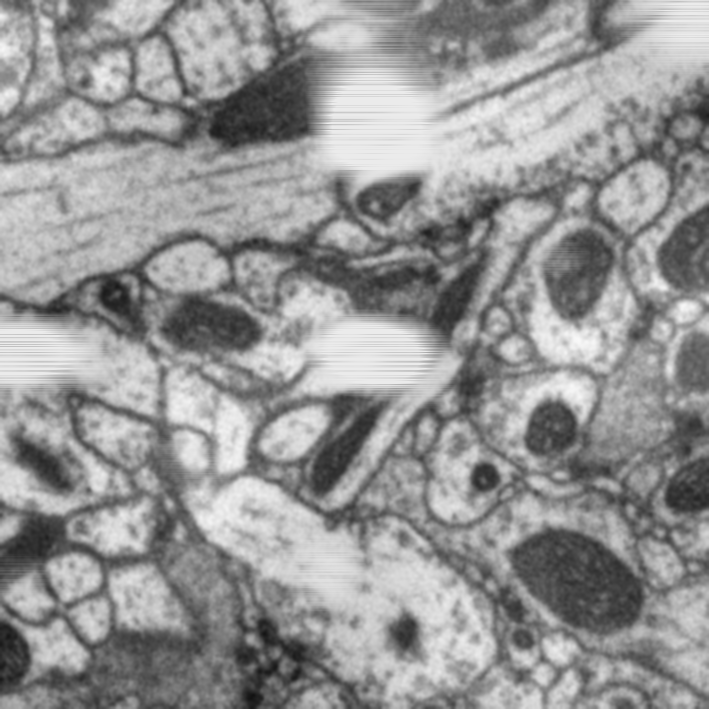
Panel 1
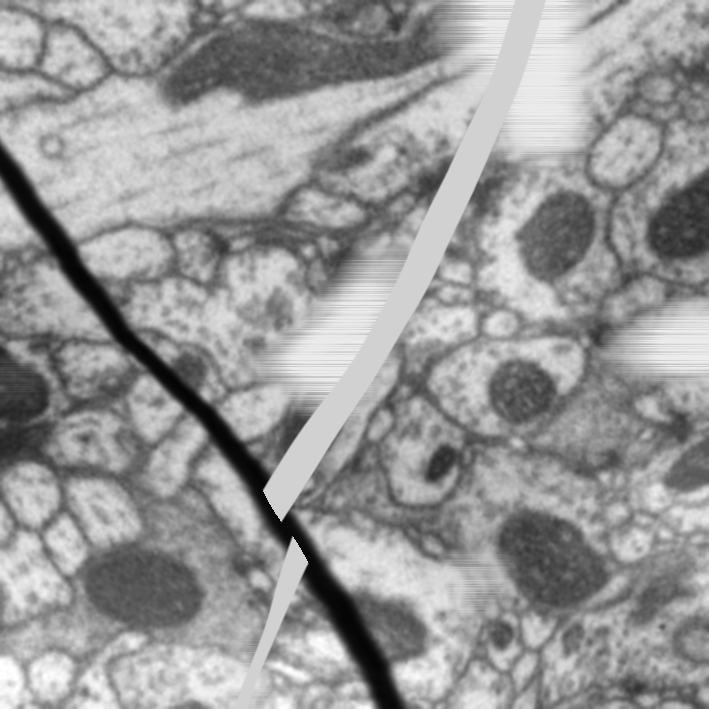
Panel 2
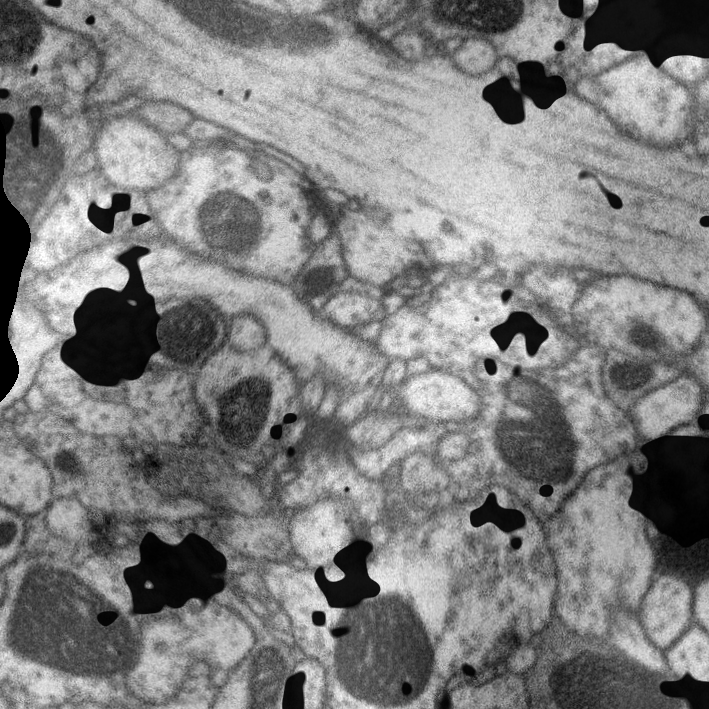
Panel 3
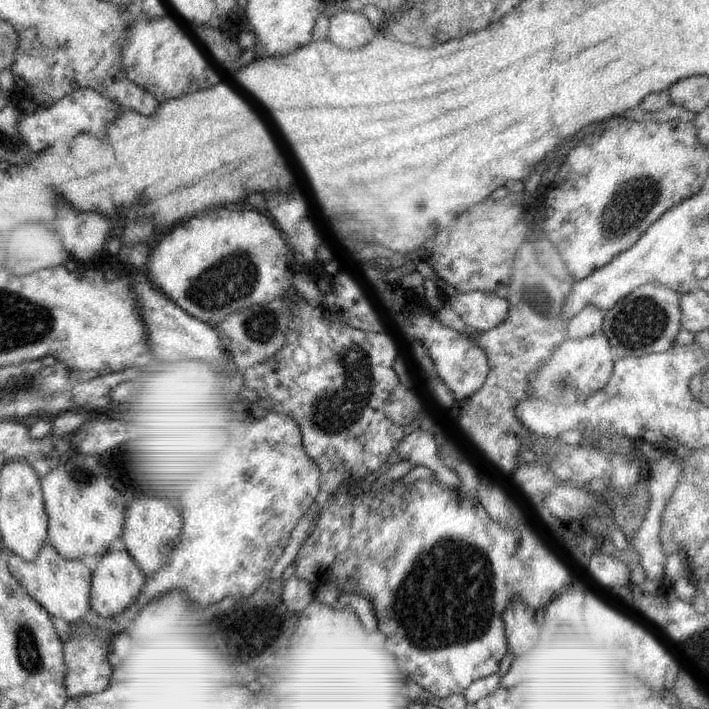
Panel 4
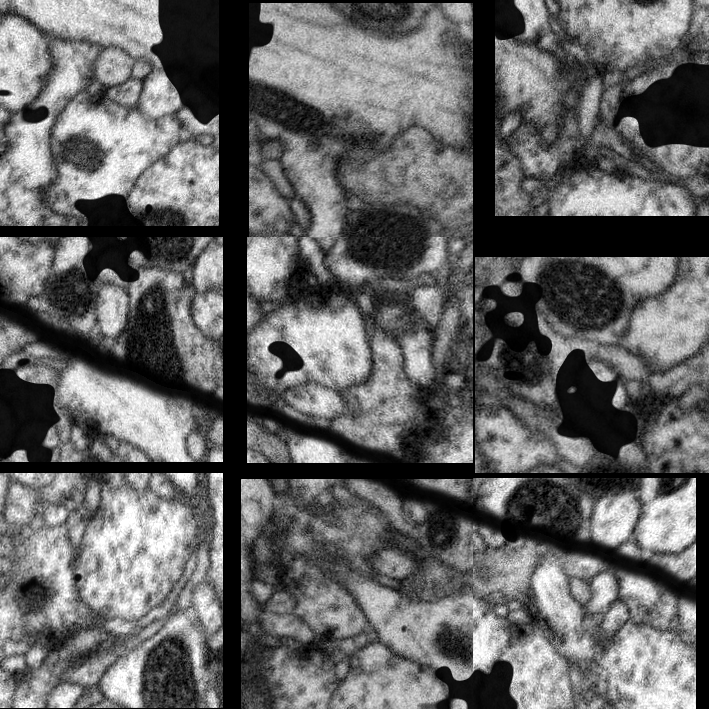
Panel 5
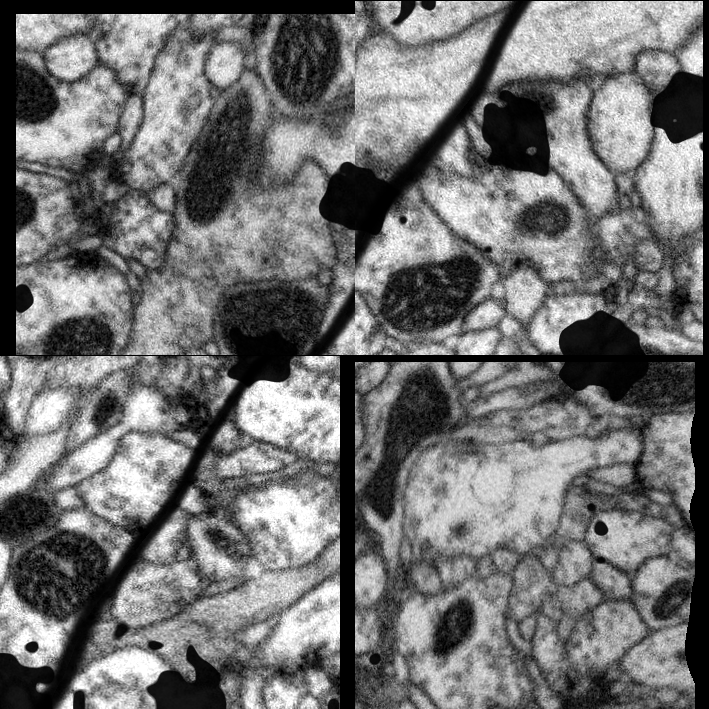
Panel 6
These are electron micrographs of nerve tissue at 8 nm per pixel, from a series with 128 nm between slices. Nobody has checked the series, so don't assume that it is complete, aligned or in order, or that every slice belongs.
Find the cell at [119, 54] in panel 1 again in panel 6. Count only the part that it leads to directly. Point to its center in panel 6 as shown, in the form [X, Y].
[71, 59]

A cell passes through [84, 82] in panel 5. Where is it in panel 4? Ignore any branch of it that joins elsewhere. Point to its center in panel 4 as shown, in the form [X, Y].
[708, 225]

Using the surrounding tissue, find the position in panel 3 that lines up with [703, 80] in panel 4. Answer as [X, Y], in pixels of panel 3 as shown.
[171, 105]

